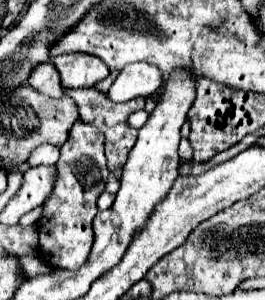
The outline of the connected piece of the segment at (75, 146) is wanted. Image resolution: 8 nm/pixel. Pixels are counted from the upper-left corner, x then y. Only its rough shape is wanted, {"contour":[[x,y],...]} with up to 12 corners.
{"contour":[[78,122],[44,202],[40,254],[76,270],[106,188],[104,136]]}

